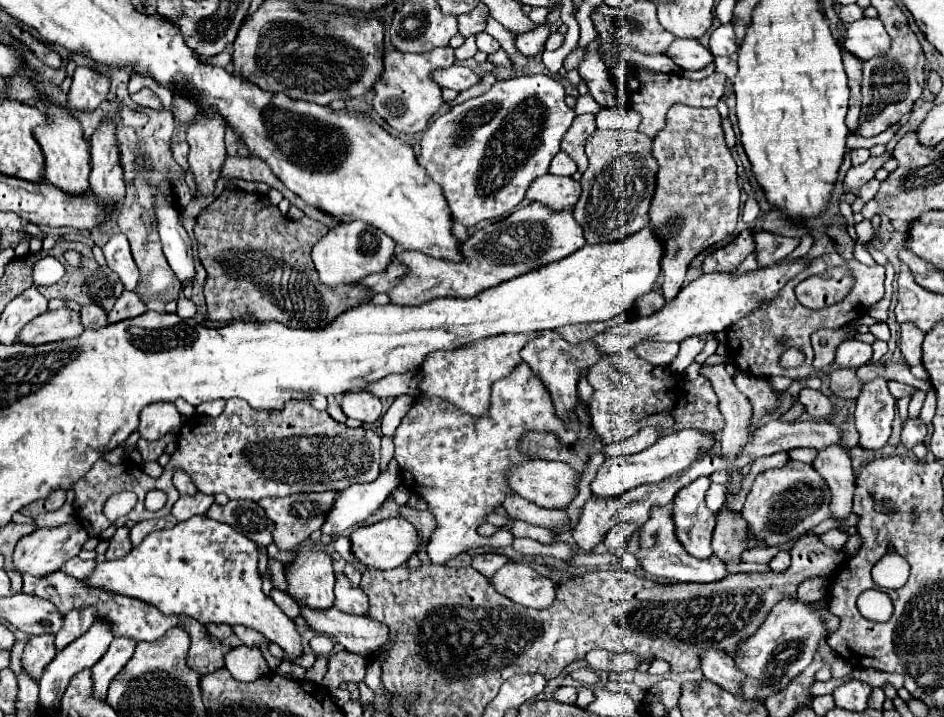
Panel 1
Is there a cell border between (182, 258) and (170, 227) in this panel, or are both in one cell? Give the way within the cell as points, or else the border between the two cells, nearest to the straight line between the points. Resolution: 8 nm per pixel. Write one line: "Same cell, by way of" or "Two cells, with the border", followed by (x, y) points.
Same cell, by way of (176, 243)

